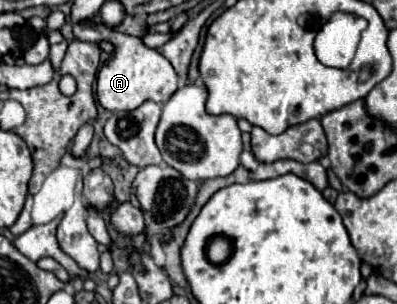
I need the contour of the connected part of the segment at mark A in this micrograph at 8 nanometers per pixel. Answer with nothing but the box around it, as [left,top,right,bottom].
[95,24,177,110]

